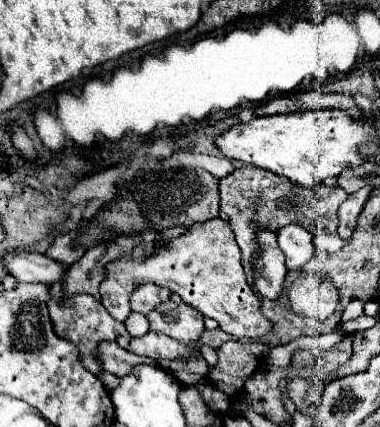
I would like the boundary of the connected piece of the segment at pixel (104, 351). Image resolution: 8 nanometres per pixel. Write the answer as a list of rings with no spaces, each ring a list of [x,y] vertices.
[[[109,341],[109,343],[101,343],[99,345],[99,359],[105,367],[105,371],[117,375],[117,377],[125,377],[131,373],[131,367],[135,363],[147,363],[147,365],[153,365],[157,367],[157,363],[153,359],[147,359],[147,357],[135,357],[131,353],[127,353],[125,349],[121,349],[115,341]]]

